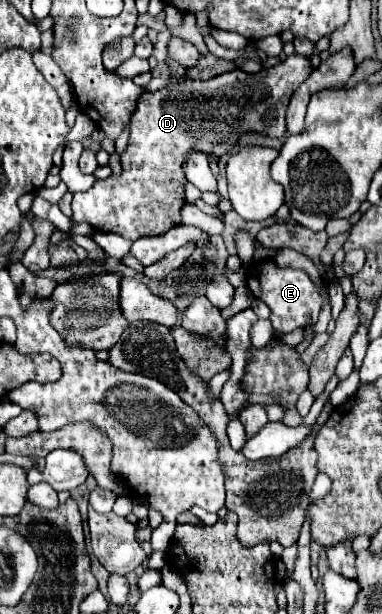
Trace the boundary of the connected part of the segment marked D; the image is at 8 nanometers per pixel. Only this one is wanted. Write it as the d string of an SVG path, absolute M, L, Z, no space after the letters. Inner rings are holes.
M293 54L277 66L263 68L259 74L247 74L239 68L219 74L211 80L183 80L179 84L167 84L161 90L145 92L137 98L135 112L131 114L131 136L125 152L121 154L123 172L105 180L95 180L87 192L73 194L73 216L77 222L87 222L99 232L113 232L131 242L145 236L161 236L173 226L181 224L181 208L185 204L185 162L189 152L211 154L217 160L237 148L239 138L247 132L255 132L267 138L281 138L285 134L285 112L293 92L311 74L311 64L305 56Z

